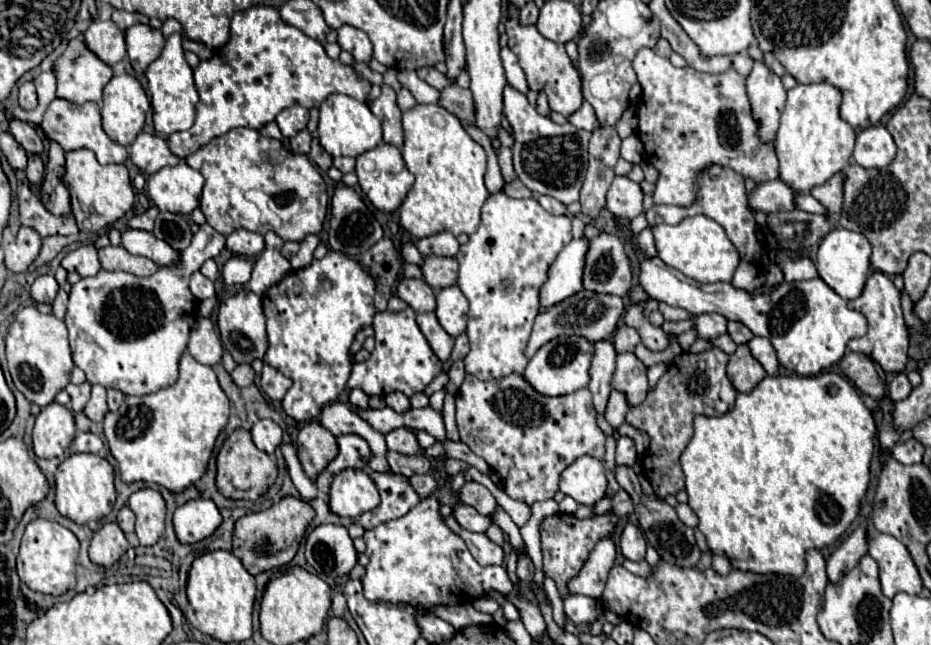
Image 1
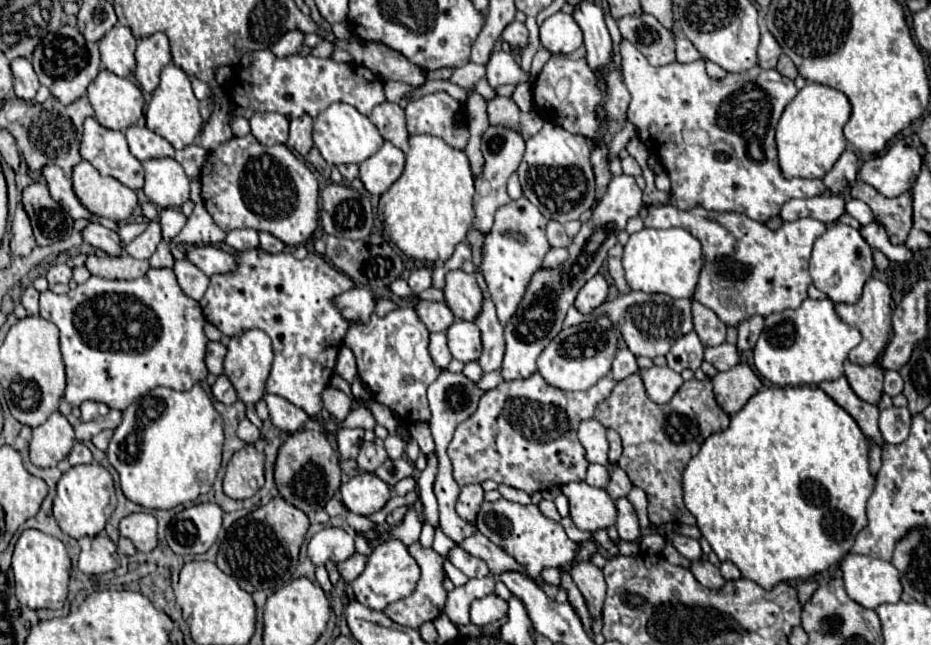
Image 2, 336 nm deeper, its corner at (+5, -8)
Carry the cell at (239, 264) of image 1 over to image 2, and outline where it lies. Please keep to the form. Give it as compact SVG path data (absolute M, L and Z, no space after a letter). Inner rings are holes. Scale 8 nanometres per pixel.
M193 246L185 252L185 258L193 262L197 268L201 268L207 276L223 274L235 268L233 254L219 246Z

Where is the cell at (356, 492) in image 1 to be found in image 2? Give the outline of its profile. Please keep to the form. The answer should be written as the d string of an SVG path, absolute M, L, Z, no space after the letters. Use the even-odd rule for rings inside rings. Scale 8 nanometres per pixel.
M357 474L349 482L341 484L339 492L347 510L367 516L379 512L387 504L391 496L391 486L383 482L377 474Z

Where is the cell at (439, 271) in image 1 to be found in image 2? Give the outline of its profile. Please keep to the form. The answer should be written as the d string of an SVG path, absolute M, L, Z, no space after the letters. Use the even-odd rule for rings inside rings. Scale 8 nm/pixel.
M455 270L447 274L445 280L445 302L453 310L457 320L475 322L477 310L481 310L481 288L473 274Z

